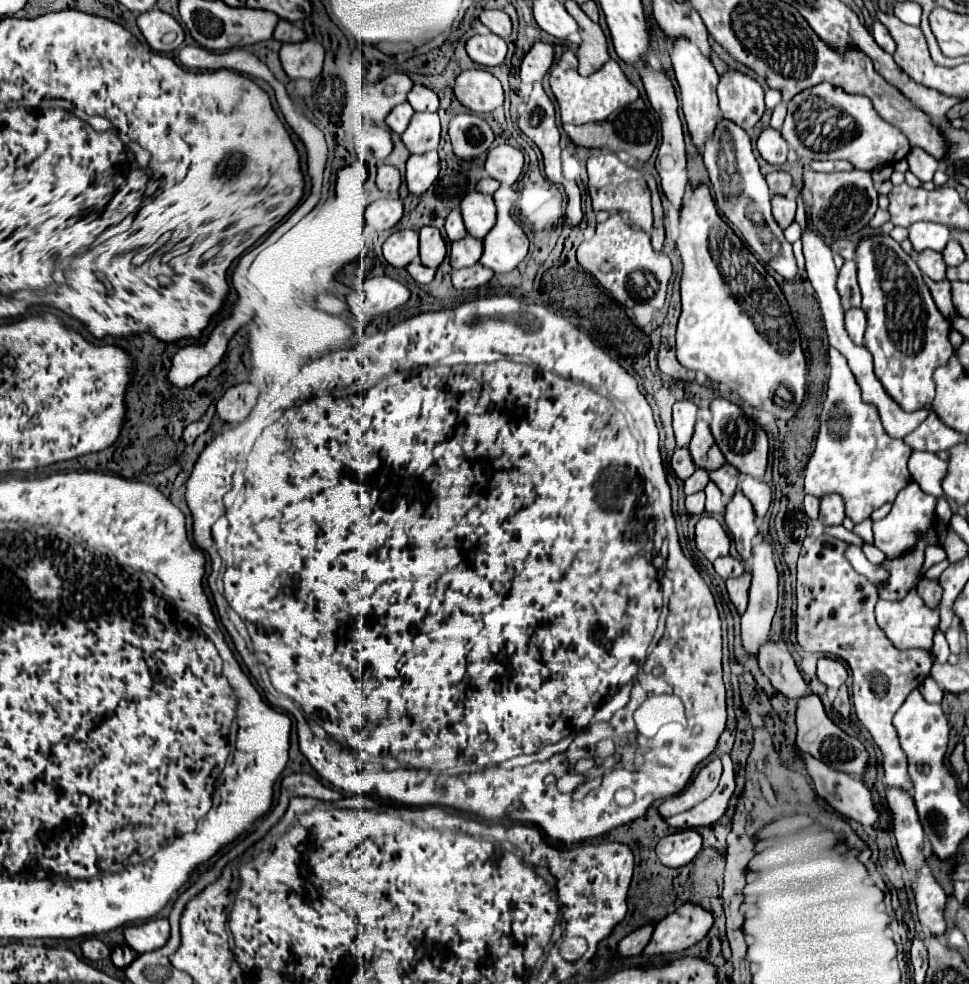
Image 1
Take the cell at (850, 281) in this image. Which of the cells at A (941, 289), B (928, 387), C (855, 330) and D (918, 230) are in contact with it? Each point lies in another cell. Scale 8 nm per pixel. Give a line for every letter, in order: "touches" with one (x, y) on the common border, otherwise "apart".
A: apart
B: touches (858, 283)
C: touches (852, 306)
D: apart

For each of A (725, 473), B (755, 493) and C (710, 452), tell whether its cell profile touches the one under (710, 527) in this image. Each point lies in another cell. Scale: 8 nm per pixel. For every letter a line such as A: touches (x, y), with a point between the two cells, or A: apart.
A: apart
B: apart
C: apart

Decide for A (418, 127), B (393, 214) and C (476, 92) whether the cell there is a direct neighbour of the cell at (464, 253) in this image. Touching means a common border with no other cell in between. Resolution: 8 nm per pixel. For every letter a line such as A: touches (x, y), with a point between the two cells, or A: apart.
A: apart
B: apart
C: apart

